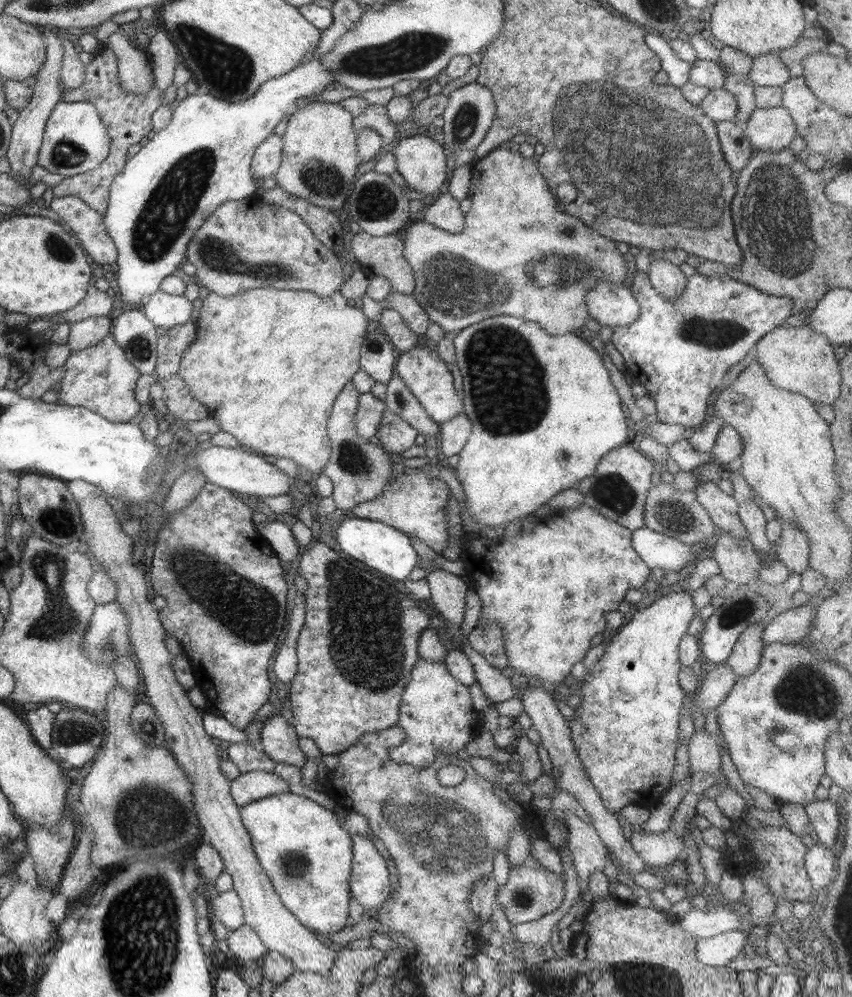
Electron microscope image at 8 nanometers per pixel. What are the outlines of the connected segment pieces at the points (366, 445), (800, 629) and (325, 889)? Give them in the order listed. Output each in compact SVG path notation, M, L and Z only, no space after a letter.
M349 381L335 397L329 419L327 419L327 438L331 442L331 453L322 473L329 477L333 485L333 493L330 497L337 509L337 514L351 510L359 502L376 498L384 487L389 483L391 475L391 461L387 452L373 440L359 438L355 432L355 411L359 392L353 388Z
M809 603L787 607L769 622L762 631L763 648L777 643L797 643L809 633L815 610Z
M275 763L272 774L287 781L289 793L271 794L239 807L240 821L243 823L257 862L281 903L297 918L305 928L312 932L333 934L349 923L349 880L351 874L351 839L349 833L339 825L332 813L335 802L324 791L316 791L301 783L301 772L291 764Z

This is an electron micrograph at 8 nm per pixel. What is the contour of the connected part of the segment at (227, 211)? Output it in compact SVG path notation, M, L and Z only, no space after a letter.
M249 195L243 200L224 202L211 212L185 246L184 261L195 267L194 276L201 286L209 293L223 298L246 290L275 287L276 290L306 291L323 299L341 288L341 283L345 281L350 270L339 262L333 250L329 250L315 238L297 214L263 202L256 195Z

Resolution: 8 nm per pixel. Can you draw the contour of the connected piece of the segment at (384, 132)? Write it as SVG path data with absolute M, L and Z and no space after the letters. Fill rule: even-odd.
M368 105L368 107L355 117L352 117L353 133L359 135L361 129L373 129L381 135L382 140L388 146L388 143L395 140L394 134L397 132L396 124L389 122L387 110L382 105Z

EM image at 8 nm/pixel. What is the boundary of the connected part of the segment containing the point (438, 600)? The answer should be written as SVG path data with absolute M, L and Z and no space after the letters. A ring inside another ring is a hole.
M434 568L426 573L425 581L435 610L458 629L463 622L468 587L459 576Z

